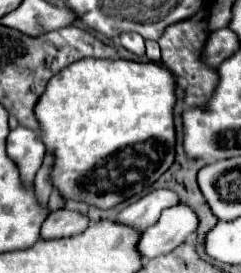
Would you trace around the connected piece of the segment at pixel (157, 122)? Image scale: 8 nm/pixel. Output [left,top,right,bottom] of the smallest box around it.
[36,58,176,208]

